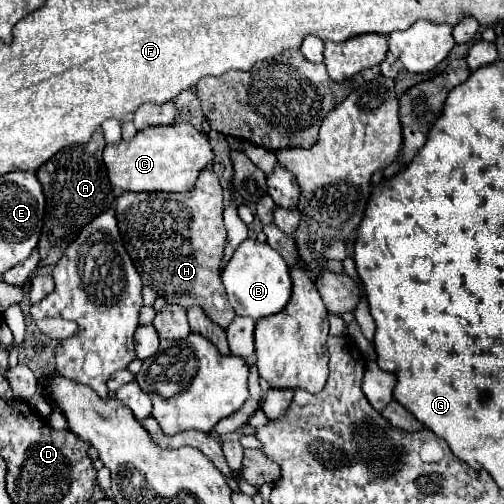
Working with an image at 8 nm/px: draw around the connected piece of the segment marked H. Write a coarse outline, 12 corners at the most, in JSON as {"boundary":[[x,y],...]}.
{"boundary":[[224,191],[116,197],[142,283],[228,327]]}

